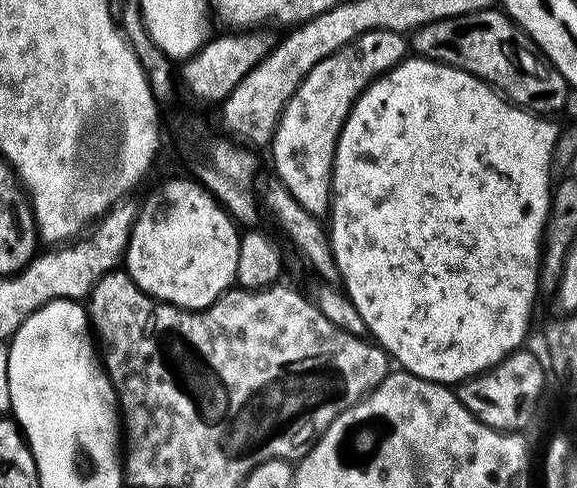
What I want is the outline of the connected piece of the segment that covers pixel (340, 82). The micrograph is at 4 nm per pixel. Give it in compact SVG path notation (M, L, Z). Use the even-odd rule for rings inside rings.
M378 28L372 32L361 34L355 40L350 40L343 48L338 48L329 54L299 83L297 90L289 98L287 105L279 116L279 125L275 127L275 136L271 139L269 151L271 160L275 163L275 172L279 175L279 184L296 199L311 216L326 217L331 206L331 167L335 165L335 147L347 115L351 112L356 98L379 79L384 72L390 72L408 55L409 40L402 32Z

